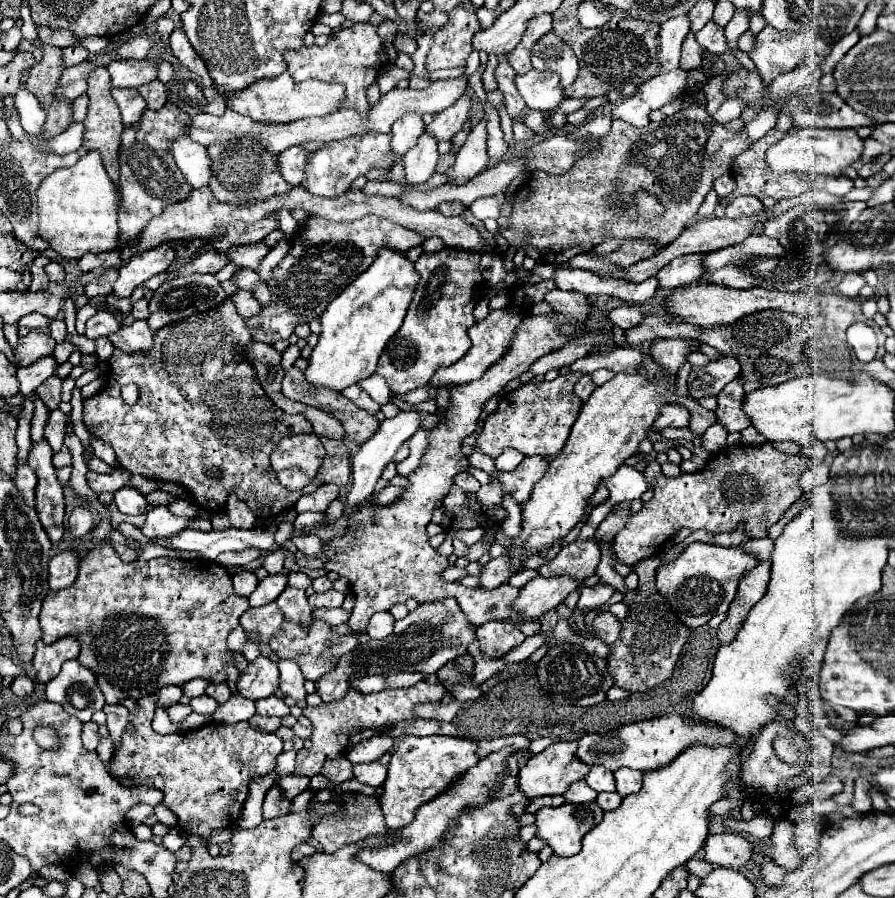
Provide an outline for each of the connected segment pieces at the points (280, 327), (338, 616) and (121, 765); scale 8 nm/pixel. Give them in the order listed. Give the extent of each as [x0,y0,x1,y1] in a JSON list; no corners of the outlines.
[[246,215,424,345],[312,607,350,625],[108,695,282,843]]

